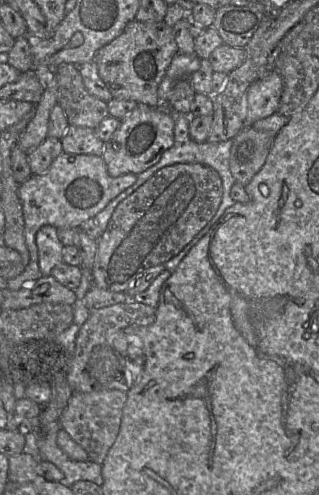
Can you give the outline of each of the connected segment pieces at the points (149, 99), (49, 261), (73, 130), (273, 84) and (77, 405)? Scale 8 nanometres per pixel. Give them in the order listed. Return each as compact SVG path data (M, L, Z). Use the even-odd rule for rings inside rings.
M163 21L129 22L123 32L95 55L100 77L114 98L133 100L156 107L160 104L158 86L172 58L178 53L172 26Z
M45 225L35 236L39 270L43 276L51 275L53 268L63 261L64 245L59 240L57 231L56 227Z
M70 125L61 139L63 152L102 156L106 142L97 135L95 129Z
M276 70L252 82L246 92L245 124L253 125L277 112L282 90L283 80Z
M120 390L74 392L59 418L60 426L88 453L89 460L102 465L117 438L126 400L127 393Z

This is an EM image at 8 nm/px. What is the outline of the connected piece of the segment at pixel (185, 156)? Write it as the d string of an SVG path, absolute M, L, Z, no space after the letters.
M172 111L172 116L174 118L174 142L171 147L166 149L164 153L162 154L161 158L157 163L152 165L151 167L147 168L143 172L139 173L137 176L136 182L122 191L119 195L117 195L114 199L112 199L100 212L98 212L95 215L95 219L98 222L98 226L100 229L104 232L106 229L111 216L116 209L116 207L121 203L124 199L126 199L128 196L130 196L134 191L136 191L141 185L143 185L152 175L154 175L158 170L165 166L173 165L176 163L200 163L207 166L212 167L215 169L219 176L222 179L222 186L223 186L223 194L221 203L213 216L213 218L204 226L204 228L186 245L177 255L172 257L170 260L168 260L164 265L166 266L166 269L172 270L172 272L176 269L176 267L179 265L179 263L182 261L182 259L186 256L186 254L190 251L190 249L195 246L200 239L210 230L210 228L219 220L219 218L222 216L224 211L234 204L234 200L232 199L230 195L231 188L233 184L235 183L235 179L230 171L229 167L229 158L230 158L230 150L232 146L232 139L228 139L221 142L195 142L193 141L189 136L189 121L190 121L190 115L188 114L177 114Z

